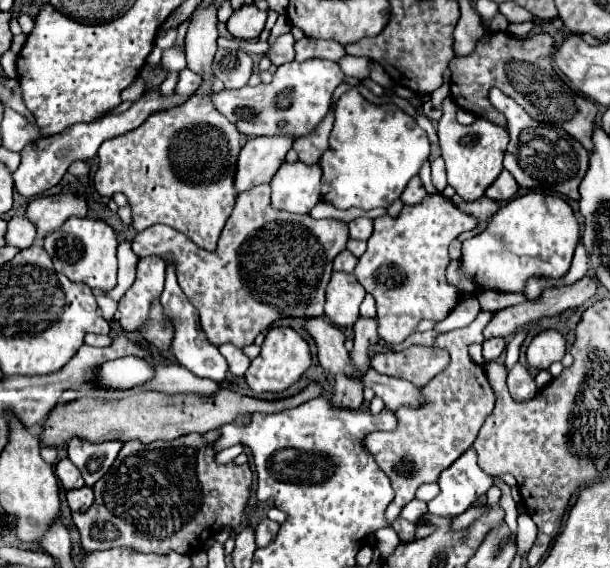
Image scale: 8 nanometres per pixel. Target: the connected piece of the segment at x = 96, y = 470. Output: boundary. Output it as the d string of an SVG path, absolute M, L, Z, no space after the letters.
M81 439L69 441L69 459L81 471L87 487L93 487L113 465L119 449L123 447L121 441L107 441L103 445L91 445Z

